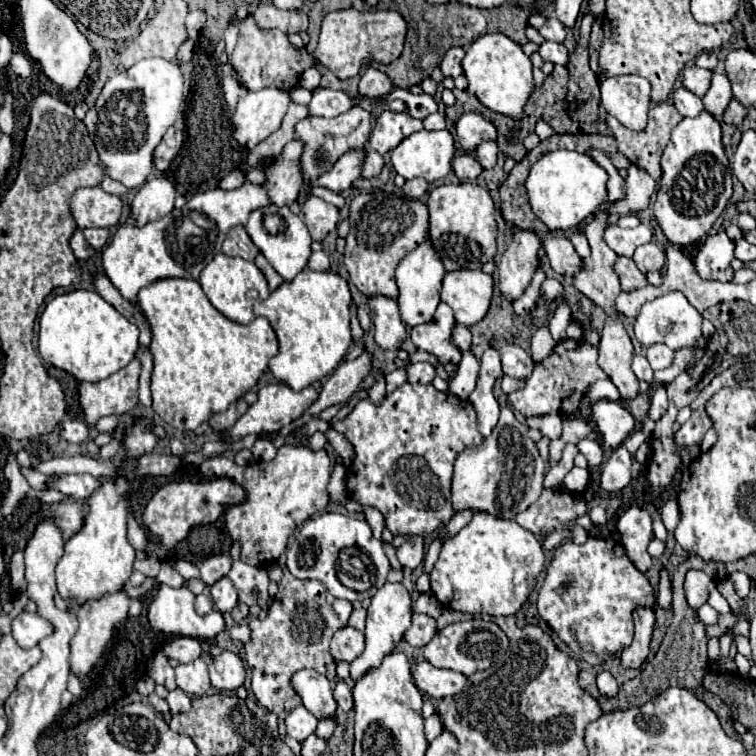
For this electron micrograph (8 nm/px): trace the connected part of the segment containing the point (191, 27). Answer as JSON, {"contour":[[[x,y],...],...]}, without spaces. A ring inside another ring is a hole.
{"contour":[[[195,9],[195,11],[189,11],[187,15],[187,31],[189,31],[189,37],[197,41],[203,25],[207,21],[207,13],[203,9]]]}

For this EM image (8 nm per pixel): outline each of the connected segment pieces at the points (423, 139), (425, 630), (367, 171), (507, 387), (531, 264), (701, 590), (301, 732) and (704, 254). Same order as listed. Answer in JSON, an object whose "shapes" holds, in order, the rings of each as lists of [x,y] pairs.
{"shapes":[[[[423,129],[403,139],[391,151],[391,165],[405,179],[423,177],[433,183],[451,171],[453,155],[455,145],[449,131]]],[[[415,613],[413,615],[413,623],[411,623],[409,631],[405,633],[405,639],[413,647],[425,647],[435,633],[437,633],[437,621],[431,615]]],[[[367,149],[367,159],[365,159],[365,165],[363,165],[363,173],[361,175],[367,177],[367,179],[371,179],[371,177],[379,175],[381,169],[383,169],[383,157],[377,151]]],[[[503,377],[503,383],[501,383],[501,389],[505,391],[505,393],[513,393],[513,391],[519,391],[521,387],[525,387],[525,383],[527,383],[527,379],[513,379],[513,377]]],[[[517,231],[499,263],[499,289],[511,301],[523,295],[537,271],[541,237],[535,231]]],[[[689,571],[685,577],[685,597],[691,609],[699,609],[703,603],[707,603],[709,593],[715,589],[715,581],[707,577],[703,571]]],[[[299,705],[287,715],[285,725],[287,725],[287,735],[303,743],[317,729],[317,717],[311,711],[305,711],[303,705]]],[[[719,231],[717,235],[709,235],[701,251],[693,259],[697,275],[701,275],[701,279],[729,281],[733,277],[733,269],[731,269],[733,249],[735,243],[725,235],[725,231]]]]}

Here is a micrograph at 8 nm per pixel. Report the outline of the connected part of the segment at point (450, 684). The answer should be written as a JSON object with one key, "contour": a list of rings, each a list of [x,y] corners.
{"contour":[[[423,661],[417,665],[417,669],[413,673],[413,681],[415,681],[415,687],[419,691],[423,691],[427,697],[443,699],[443,697],[453,697],[453,695],[461,693],[467,677],[457,671],[437,669],[431,663]]]}

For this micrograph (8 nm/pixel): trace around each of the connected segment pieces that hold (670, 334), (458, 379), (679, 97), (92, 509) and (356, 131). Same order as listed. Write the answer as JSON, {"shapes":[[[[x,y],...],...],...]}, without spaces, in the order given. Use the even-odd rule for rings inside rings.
{"shapes":[[[[671,291],[667,295],[661,295],[645,303],[635,321],[635,337],[645,347],[651,347],[655,343],[665,343],[673,351],[679,351],[683,347],[693,347],[701,335],[703,335],[701,333],[701,313],[679,291]]],[[[467,351],[467,353],[463,353],[463,359],[459,361],[457,375],[449,381],[449,393],[457,395],[459,399],[467,399],[471,395],[471,391],[475,389],[477,381],[479,381],[479,363]]],[[[679,87],[673,93],[673,105],[677,107],[677,111],[683,117],[697,117],[703,111],[703,103],[697,95],[693,95],[691,91],[687,91],[685,87]]],[[[133,475],[101,479],[101,489],[87,499],[89,515],[85,517],[83,529],[65,543],[65,555],[57,565],[57,589],[63,599],[71,599],[69,609],[79,609],[81,603],[101,599],[105,595],[117,593],[125,587],[133,573],[135,549],[127,541],[127,507],[129,503],[121,499],[123,491],[133,493],[139,487],[139,479]]],[[[355,105],[353,109],[349,109],[347,113],[341,113],[333,119],[325,119],[325,117],[305,117],[295,125],[295,139],[301,139],[303,143],[303,153],[301,153],[301,171],[303,177],[307,181],[313,181],[313,177],[323,175],[325,171],[333,169],[333,163],[337,163],[337,159],[351,151],[357,149],[359,145],[365,145],[371,133],[371,115],[361,109],[359,105]]]]}

